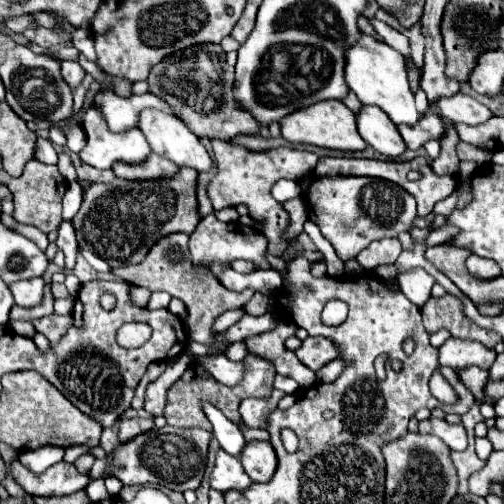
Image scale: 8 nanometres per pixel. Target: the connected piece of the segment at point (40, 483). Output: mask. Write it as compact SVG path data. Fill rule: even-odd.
M20 460L10 464L10 474L18 486L34 496L52 496L52 494L72 494L84 490L91 479L80 474L74 464L65 461L52 464L46 472L34 474Z

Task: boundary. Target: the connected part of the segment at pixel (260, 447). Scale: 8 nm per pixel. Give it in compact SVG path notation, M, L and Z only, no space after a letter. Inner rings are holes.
M246 442L240 462L244 472L254 480L254 482L268 482L278 466L276 452L270 442Z

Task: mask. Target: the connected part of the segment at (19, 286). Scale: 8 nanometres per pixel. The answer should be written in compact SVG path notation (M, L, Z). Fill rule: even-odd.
M30 278L30 280L20 280L10 284L12 296L18 306L30 308L38 306L42 302L42 292L44 292L44 280L42 278Z

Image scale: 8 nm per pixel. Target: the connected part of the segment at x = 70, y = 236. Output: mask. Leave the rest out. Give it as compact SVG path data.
M62 222L60 224L56 244L66 256L66 270L72 270L74 264L76 264L76 256L78 256L78 244L76 244L76 234L74 234L72 222Z

